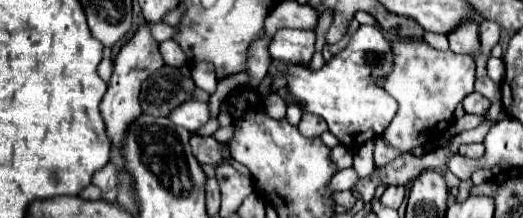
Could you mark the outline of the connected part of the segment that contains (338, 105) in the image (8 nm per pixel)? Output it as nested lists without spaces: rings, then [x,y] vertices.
[[[361,25],[349,39],[347,47],[331,57],[321,69],[311,69],[309,65],[289,65],[277,59],[271,59],[269,75],[271,79],[285,77],[287,93],[291,101],[299,103],[303,113],[319,115],[327,121],[329,131],[339,139],[347,149],[361,147],[369,139],[383,135],[391,123],[397,105],[391,95],[375,87],[371,79],[383,75],[391,69],[391,49],[381,31],[373,25]]]

